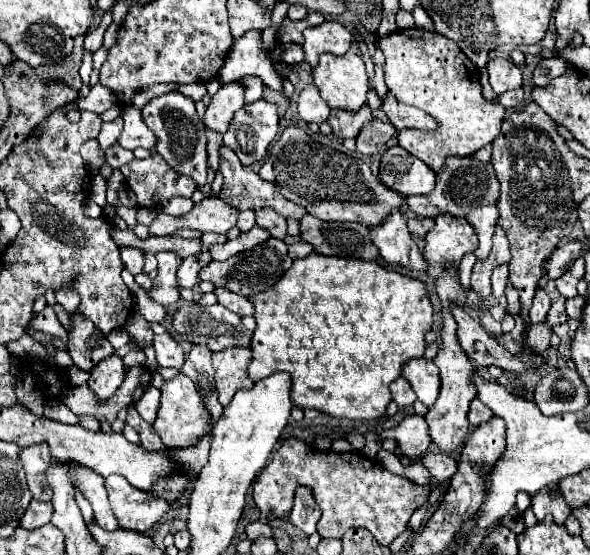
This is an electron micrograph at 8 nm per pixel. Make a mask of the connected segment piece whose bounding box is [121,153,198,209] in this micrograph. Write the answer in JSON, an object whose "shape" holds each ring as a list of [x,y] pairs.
{"shape":[[[159,153],[147,159],[133,159],[121,167],[129,189],[137,195],[137,205],[155,209],[173,197],[191,197],[198,188],[191,177],[175,172]]]}

